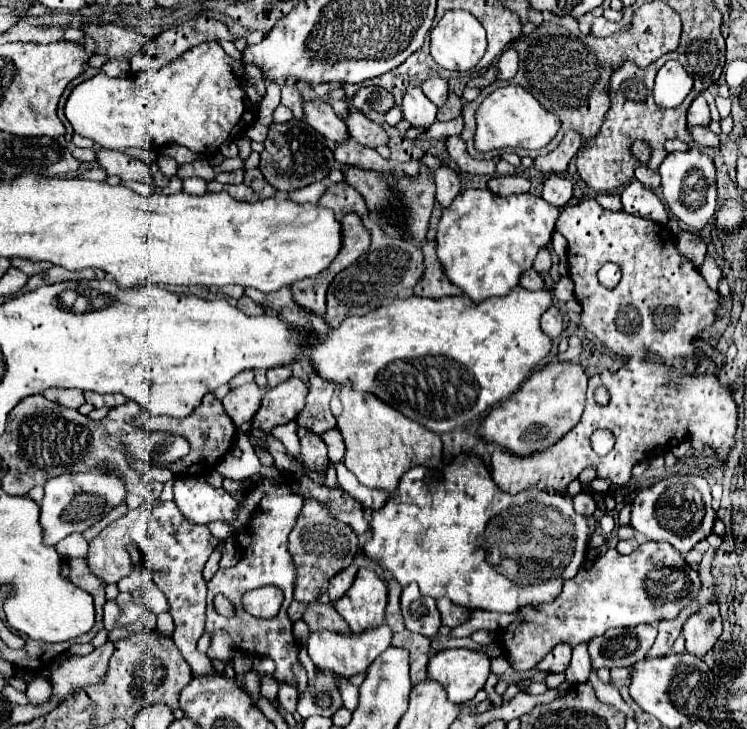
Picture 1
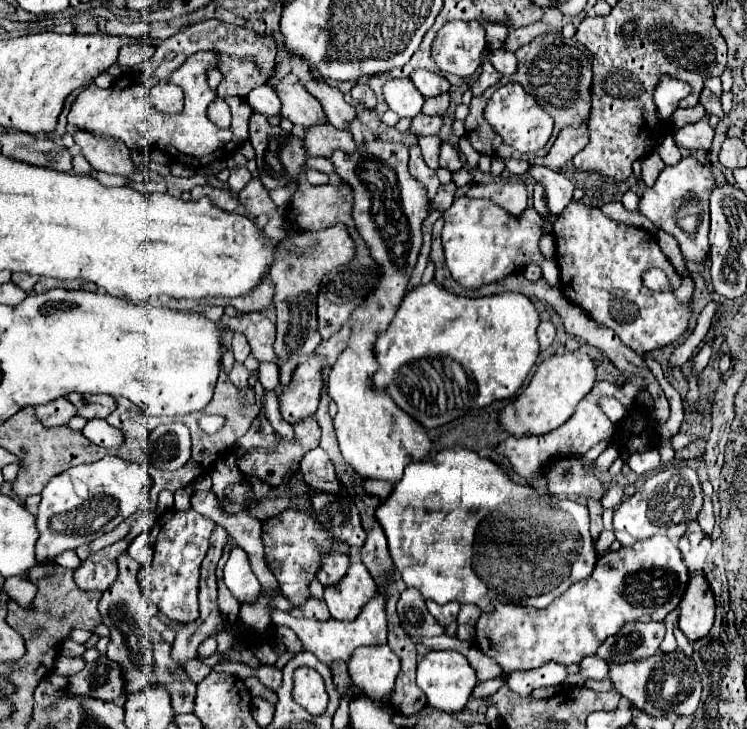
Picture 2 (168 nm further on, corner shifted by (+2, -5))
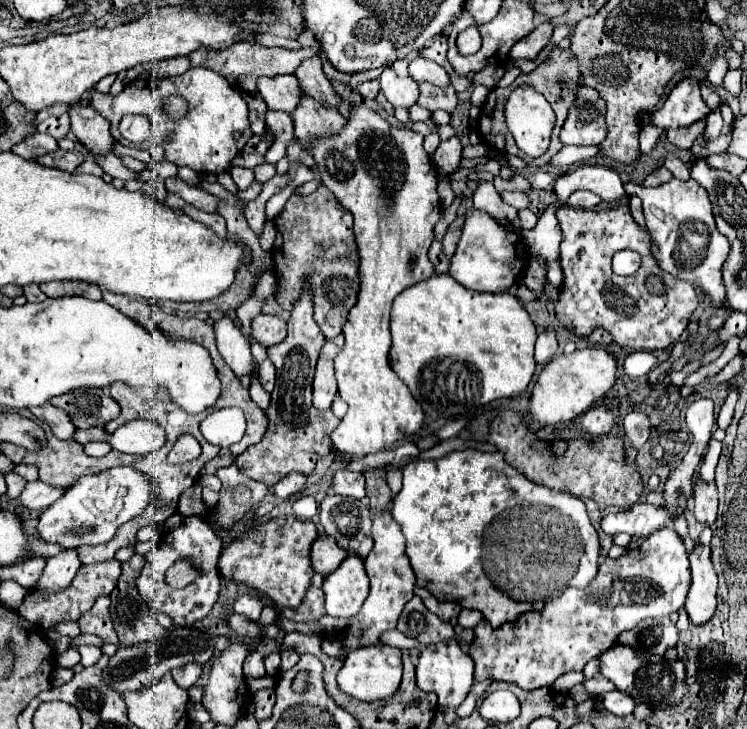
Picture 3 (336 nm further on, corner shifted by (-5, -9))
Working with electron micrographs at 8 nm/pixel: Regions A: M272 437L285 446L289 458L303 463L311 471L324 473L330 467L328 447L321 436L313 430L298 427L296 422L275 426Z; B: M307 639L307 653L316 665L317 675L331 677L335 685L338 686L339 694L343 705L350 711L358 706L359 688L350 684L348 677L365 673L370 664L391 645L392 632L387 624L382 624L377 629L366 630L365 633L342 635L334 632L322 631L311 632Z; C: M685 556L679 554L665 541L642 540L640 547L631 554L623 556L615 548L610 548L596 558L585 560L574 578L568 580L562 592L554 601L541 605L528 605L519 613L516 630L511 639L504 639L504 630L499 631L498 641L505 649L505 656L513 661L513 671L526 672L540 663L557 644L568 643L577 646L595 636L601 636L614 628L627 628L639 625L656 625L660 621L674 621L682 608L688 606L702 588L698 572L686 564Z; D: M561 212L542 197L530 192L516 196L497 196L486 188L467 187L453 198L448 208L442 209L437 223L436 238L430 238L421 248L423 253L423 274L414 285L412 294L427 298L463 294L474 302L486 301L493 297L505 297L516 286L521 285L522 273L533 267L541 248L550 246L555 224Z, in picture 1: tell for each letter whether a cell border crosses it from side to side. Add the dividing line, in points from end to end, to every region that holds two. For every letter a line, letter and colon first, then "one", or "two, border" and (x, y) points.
A: two, border (299, 427), (297, 429), (297, 436), (303, 462)
B: two, border (316, 667), (332, 669), (336, 673), (342, 673), (347, 677)
C: one
D: two, border (435, 238), (435, 254), (442, 272), (457, 287), (460, 293)

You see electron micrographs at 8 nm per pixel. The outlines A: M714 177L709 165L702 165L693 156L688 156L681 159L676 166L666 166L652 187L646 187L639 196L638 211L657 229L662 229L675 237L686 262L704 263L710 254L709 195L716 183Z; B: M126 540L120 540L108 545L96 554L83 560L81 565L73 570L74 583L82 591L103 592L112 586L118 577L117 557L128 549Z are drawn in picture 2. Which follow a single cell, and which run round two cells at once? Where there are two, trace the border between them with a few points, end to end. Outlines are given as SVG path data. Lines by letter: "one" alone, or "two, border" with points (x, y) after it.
A: one
B: one

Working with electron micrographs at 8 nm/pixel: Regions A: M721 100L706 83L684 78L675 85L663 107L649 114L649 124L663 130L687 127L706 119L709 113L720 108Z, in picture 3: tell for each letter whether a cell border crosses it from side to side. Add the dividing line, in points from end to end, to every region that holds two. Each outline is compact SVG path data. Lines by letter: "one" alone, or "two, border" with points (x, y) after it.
A: two, border (700, 82), (699, 92), (702, 100), (712, 110)

